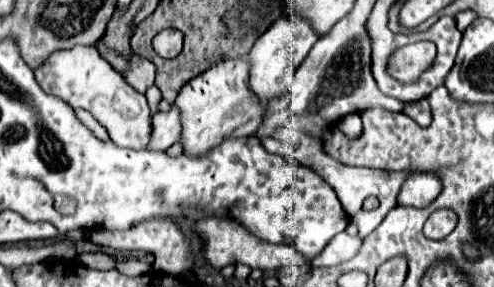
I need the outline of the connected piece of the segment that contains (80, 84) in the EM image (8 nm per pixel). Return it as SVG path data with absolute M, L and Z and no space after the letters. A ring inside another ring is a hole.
M75 46L71 50L59 50L35 70L35 80L39 86L73 108L83 108L93 114L93 118L107 128L109 138L131 150L143 150L151 134L151 112L143 94L135 92L103 58L93 46Z

